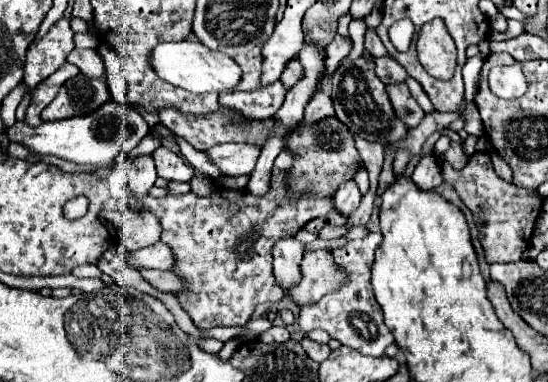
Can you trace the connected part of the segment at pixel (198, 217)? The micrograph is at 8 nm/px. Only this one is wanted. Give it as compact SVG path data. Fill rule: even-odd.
M273 167L271 191L263 197L253 197L249 191L231 191L231 189L215 189L209 197L197 197L193 193L185 195L169 195L163 199L147 197L143 199L149 211L161 221L163 235L161 241L167 243L175 257L175 273L189 283L191 293L177 293L181 307L189 313L197 327L237 327L245 325L261 303L277 303L285 293L275 285L273 277L273 259L271 249L279 239L287 239L295 235L307 221L315 217L323 217L331 211L331 199L321 199L313 195L305 197L289 197L285 187L285 173Z

